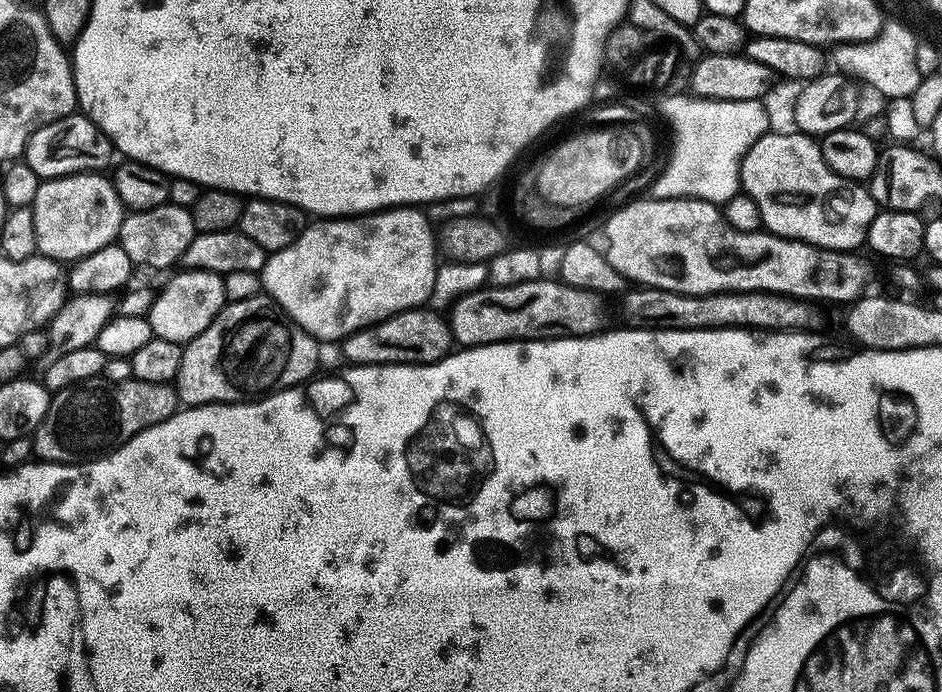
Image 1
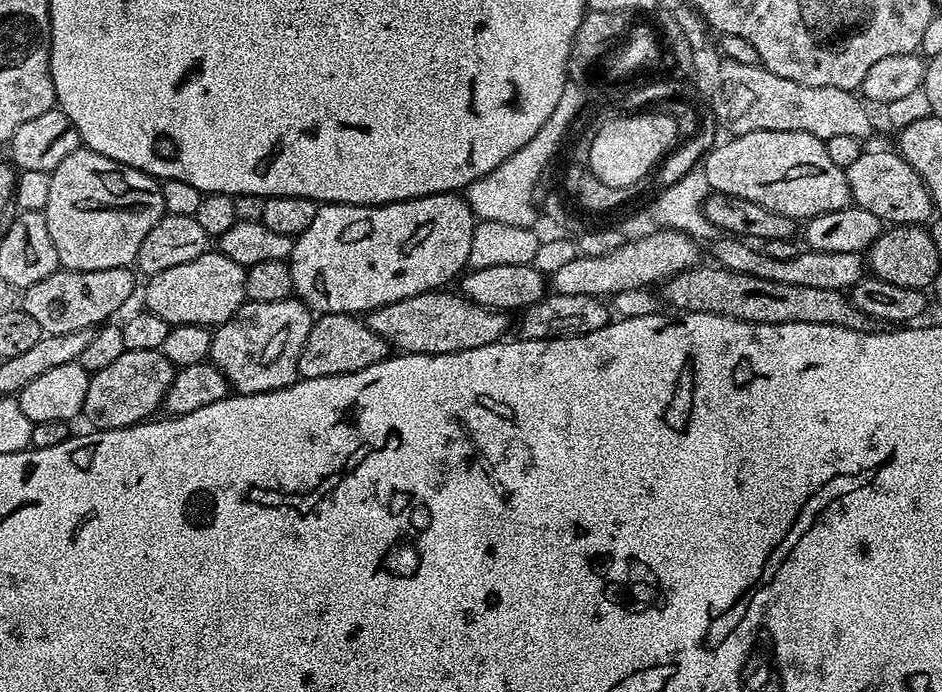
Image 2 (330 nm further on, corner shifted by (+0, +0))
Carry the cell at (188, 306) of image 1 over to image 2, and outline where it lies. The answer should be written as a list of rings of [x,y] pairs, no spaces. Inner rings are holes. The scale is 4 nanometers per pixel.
[[[218,250],[206,251],[194,258],[194,262],[182,262],[182,266],[170,266],[170,270],[147,277],[143,307],[158,314],[158,318],[165,320],[169,326],[197,324],[212,328],[222,325],[246,303],[245,271],[238,262],[230,262],[226,254]]]

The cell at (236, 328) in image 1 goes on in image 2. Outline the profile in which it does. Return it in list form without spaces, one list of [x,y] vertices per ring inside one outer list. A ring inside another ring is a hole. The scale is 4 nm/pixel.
[[[289,298],[282,302],[248,300],[232,315],[232,319],[213,331],[211,363],[216,365],[229,385],[241,396],[289,388],[298,379],[298,358],[302,354],[302,346],[306,346],[306,338],[310,334],[313,323],[313,313],[299,298]]]

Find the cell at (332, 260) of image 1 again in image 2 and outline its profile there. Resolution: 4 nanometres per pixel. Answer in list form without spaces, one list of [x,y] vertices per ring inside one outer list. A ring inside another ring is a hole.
[[[439,192],[393,204],[321,203],[314,222],[292,241],[292,254],[287,262],[294,278],[294,293],[316,314],[367,314],[402,298],[443,289],[468,268],[470,242],[477,222],[463,195],[456,192]]]

